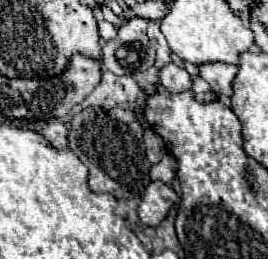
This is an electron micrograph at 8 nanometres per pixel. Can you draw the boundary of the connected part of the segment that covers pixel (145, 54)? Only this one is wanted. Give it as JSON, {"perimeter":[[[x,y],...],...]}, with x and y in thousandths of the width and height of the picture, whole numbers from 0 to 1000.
{"perimeter":[[[541,73],[474,81],[429,151],[384,166],[384,243],[429,290],[496,290],[549,274],[578,243],[578,197],[541,127]]]}

